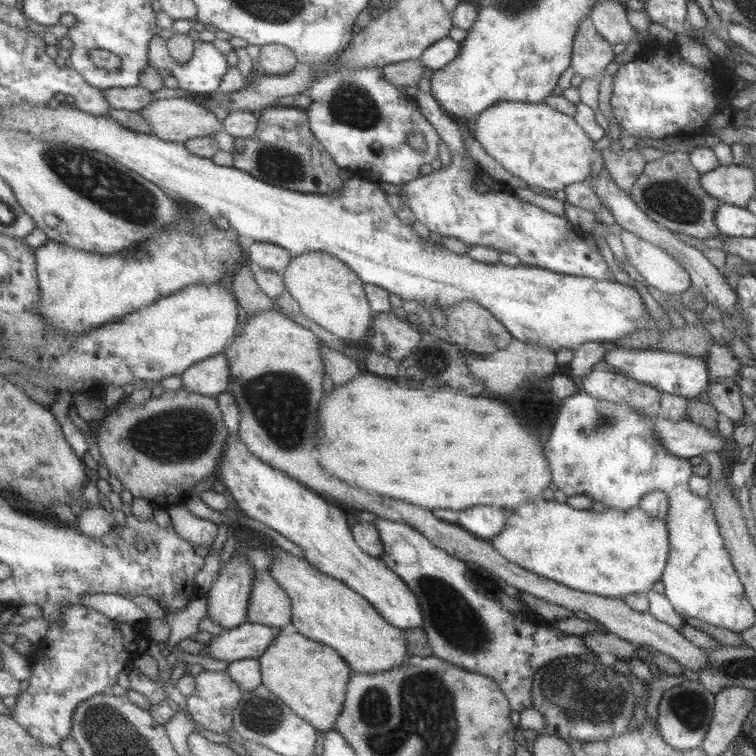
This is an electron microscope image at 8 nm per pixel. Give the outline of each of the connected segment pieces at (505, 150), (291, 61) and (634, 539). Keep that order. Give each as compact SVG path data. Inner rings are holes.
M502 101L483 110L475 118L474 134L480 146L497 160L514 178L520 178L530 187L545 190L564 190L569 184L584 182L590 178L590 165L593 163L594 141L576 123L574 117L562 114L545 102Z
M280 43L263 46L258 60L266 72L277 75L292 73L301 64L296 51Z
M538 496L514 507L502 532L490 541L506 560L534 574L574 590L623 599L627 594L647 593L661 580L669 553L668 531L664 518L652 518L639 506L625 511L609 508L608 512L602 513L593 509L576 509L567 503Z

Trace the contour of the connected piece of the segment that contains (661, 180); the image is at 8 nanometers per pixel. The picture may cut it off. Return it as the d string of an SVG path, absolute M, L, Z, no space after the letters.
M686 150L665 152L662 158L647 162L642 174L634 182L630 196L644 214L648 214L654 222L672 232L698 239L718 236L716 210L722 203L711 198L702 189L700 175L701 173L690 164Z

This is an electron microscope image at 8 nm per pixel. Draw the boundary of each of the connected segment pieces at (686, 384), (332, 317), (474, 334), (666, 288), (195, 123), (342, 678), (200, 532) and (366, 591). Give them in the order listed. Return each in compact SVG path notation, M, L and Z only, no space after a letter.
M616 347L606 352L603 361L613 366L618 372L670 394L677 394L687 399L703 396L709 386L709 374L706 357L686 356L660 349L634 350L630 347Z
M310 252L294 258L288 267L286 284L289 291L300 301L303 314L334 335L342 338L347 345L371 336L372 307L369 294L361 275L342 259L328 252Z
M463 300L451 308L444 308L446 334L452 337L454 343L467 348L472 353L495 353L505 349L512 340L510 332L496 319L489 310L473 300Z
M626 230L622 231L620 238L625 257L647 284L653 286L656 294L683 293L691 285L688 272L664 249Z
M173 97L170 99L156 99L139 113L152 125L153 134L172 140L174 142L187 143L191 138L199 136L213 136L216 132L225 130L224 122L210 110L206 104L192 102L186 97Z
M284 629L262 656L265 686L321 732L335 730L346 708L354 668L333 646L295 629Z
M186 503L167 507L172 525L186 539L197 546L212 546L220 534L219 523L196 516Z
M240 432L230 435L217 475L229 486L234 506L299 545L314 566L369 598L395 627L406 630L424 624L423 610L415 591L383 559L368 554L360 546L346 511L336 504L330 504L320 491L300 482L286 471L270 466L250 450Z

